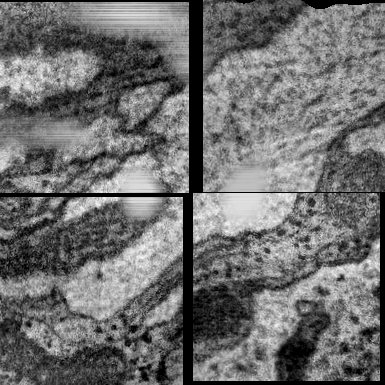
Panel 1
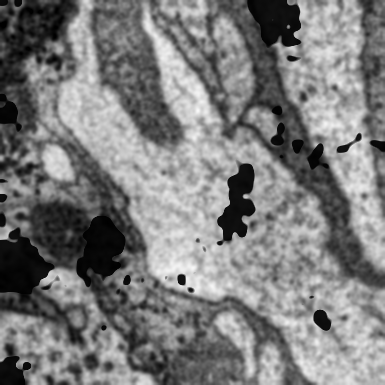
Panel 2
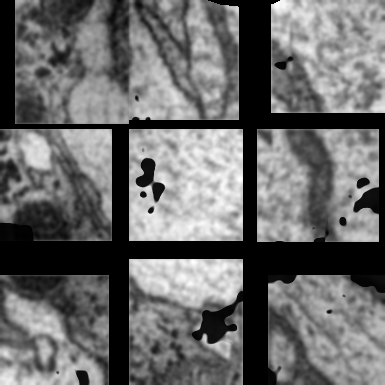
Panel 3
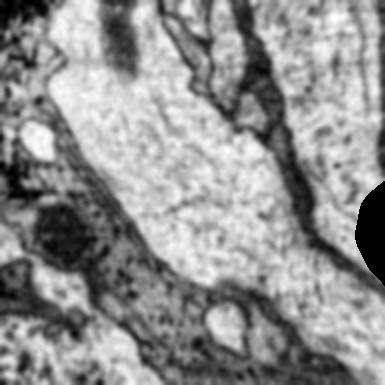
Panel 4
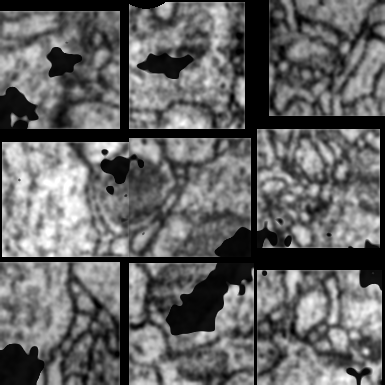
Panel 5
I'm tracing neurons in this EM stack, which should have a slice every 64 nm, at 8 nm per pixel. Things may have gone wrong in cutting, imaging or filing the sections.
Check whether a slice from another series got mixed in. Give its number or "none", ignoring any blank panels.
5

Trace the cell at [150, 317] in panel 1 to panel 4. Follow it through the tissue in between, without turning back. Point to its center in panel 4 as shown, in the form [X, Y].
[41, 141]

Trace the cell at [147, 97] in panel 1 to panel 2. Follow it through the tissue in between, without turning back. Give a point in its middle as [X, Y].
[259, 116]

